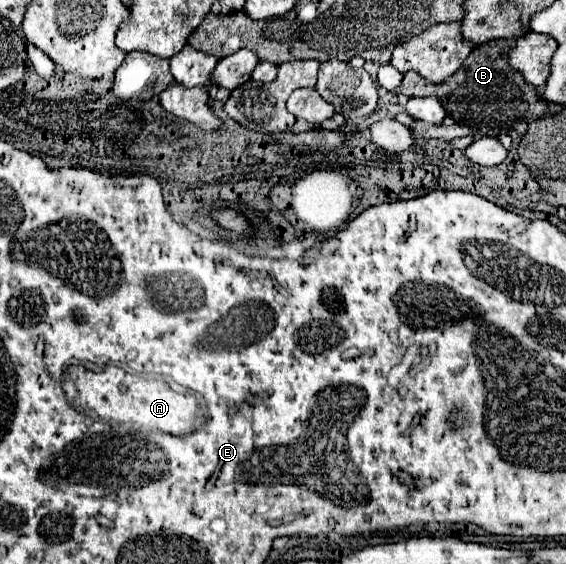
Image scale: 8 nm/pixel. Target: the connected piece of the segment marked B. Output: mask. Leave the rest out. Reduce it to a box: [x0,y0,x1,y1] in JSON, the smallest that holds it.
[394,39,548,129]

